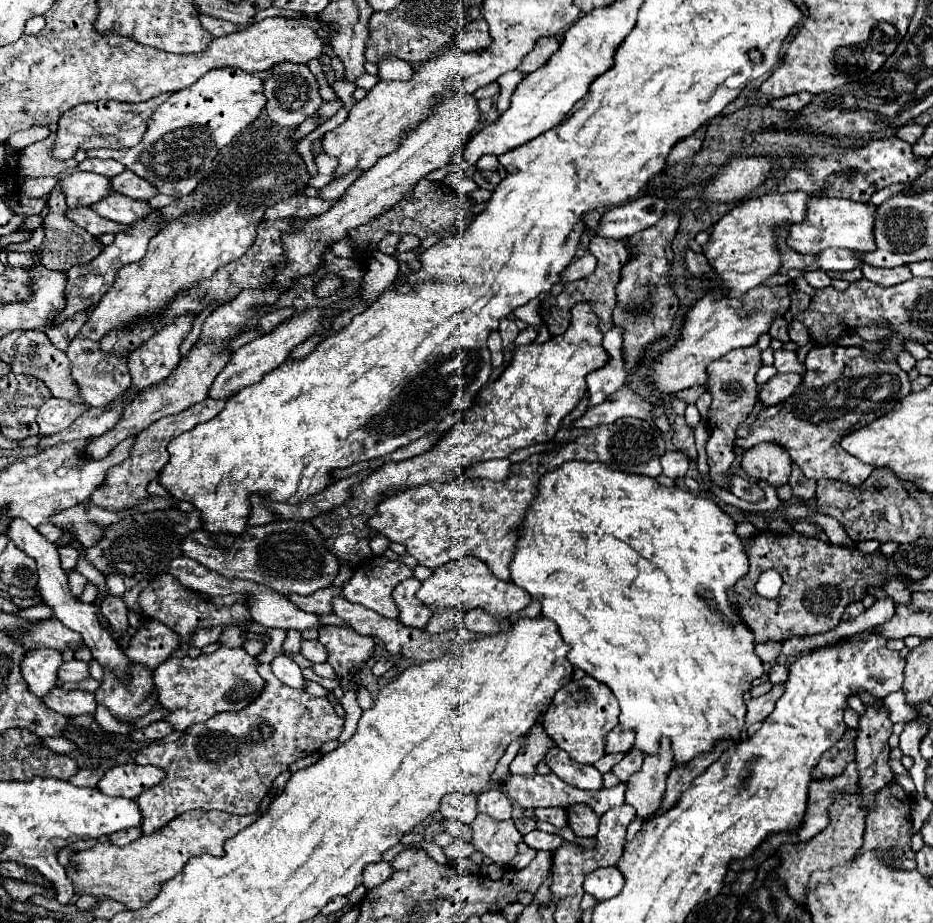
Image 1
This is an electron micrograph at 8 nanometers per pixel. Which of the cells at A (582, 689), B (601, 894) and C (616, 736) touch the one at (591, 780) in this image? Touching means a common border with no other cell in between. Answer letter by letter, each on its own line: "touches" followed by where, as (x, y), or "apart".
A: touches (570, 756)
B: apart
C: apart

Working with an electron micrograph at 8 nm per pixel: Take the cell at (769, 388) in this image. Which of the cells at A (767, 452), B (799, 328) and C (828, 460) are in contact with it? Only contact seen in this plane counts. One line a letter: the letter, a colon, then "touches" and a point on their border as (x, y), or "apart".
A: apart
B: apart
C: touches (789, 396)

